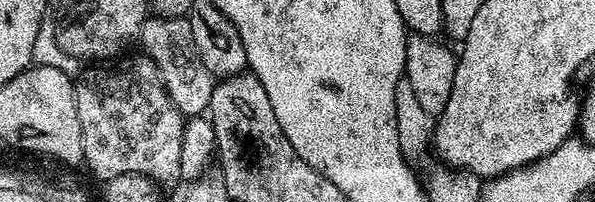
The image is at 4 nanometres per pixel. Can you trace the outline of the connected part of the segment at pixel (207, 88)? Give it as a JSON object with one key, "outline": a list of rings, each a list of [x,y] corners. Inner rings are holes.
{"outline":[[[148,16],[139,36],[144,54],[153,58],[167,94],[185,117],[202,116],[211,106],[215,78],[201,61],[194,42],[192,25],[184,17]]]}

